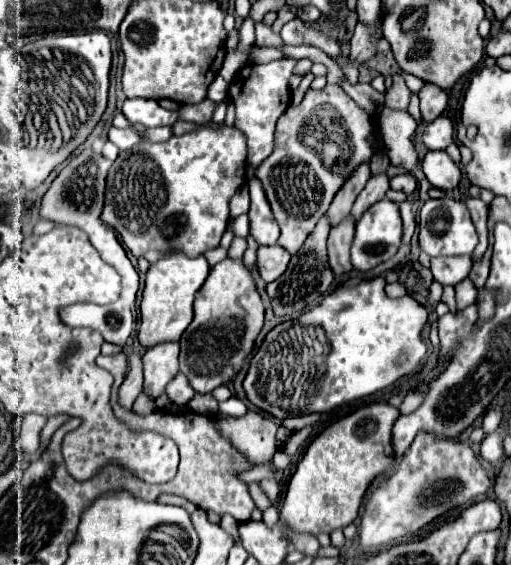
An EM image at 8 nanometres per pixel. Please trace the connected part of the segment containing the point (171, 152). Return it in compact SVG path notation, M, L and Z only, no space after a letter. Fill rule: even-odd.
M209 100L199 104L185 104L179 108L180 119L195 122L197 130L171 136L167 142L149 142L141 140L133 148L119 152L119 158L113 162L107 174L107 192L105 192L105 208L101 220L115 228L121 234L123 244L131 250L135 258L145 258L149 262L159 260L167 252L185 252L195 258L211 248L217 248L221 236L229 222L229 200L231 196L247 182L245 164L247 164L247 146L245 134L237 128L207 128L212 121L212 114L217 103Z

